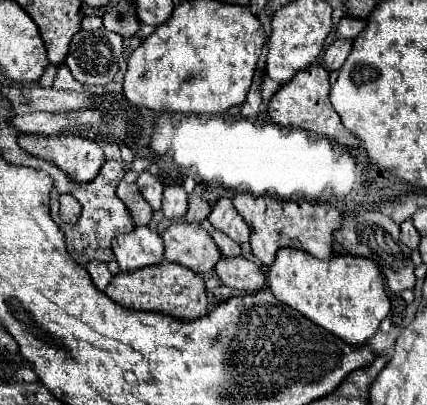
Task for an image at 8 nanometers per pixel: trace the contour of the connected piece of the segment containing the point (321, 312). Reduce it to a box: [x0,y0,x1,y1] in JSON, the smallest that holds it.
[268,247,390,345]

